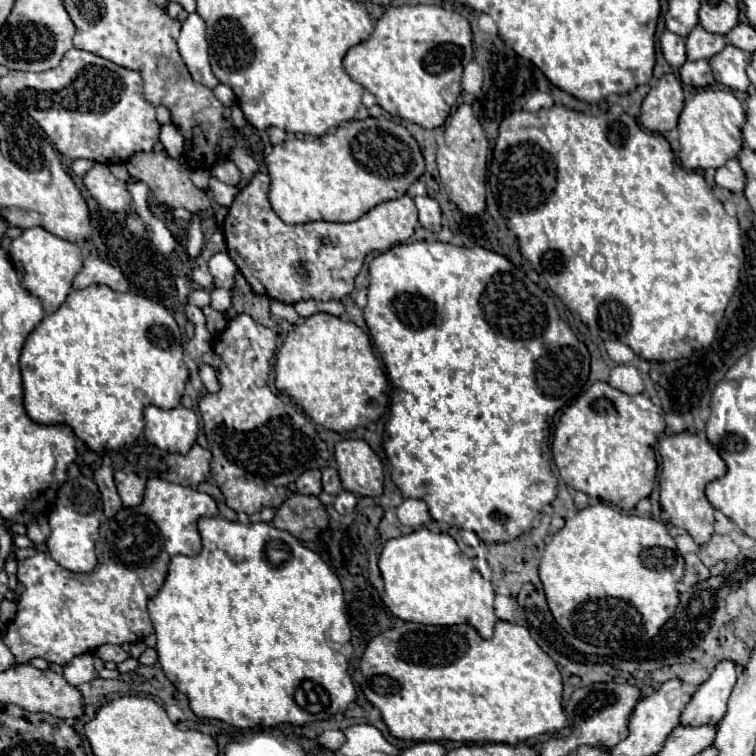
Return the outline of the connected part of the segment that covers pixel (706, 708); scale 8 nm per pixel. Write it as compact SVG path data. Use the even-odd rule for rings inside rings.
M721 661L711 677L693 693L691 703L681 715L683 725L715 725L725 717L727 699L737 681L737 665L733 661Z

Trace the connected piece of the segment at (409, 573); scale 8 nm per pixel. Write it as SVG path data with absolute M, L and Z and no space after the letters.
M419 529L409 535L389 539L379 557L381 577L385 581L385 605L403 621L423 625L473 625L483 639L493 637L497 623L493 609L495 591L485 583L473 561L459 549L447 533Z

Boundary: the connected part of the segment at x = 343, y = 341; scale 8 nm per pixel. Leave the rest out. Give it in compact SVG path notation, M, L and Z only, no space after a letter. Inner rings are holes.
M315 313L307 317L303 325L297 325L289 331L283 347L277 351L275 385L283 393L287 393L313 423L337 433L353 431L377 421L385 413L389 403L389 381L377 357L373 355L369 337L355 323L341 321L339 317L329 313Z

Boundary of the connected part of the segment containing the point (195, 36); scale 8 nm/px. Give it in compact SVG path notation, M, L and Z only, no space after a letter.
M189 13L187 19L181 23L181 35L177 39L179 53L183 55L189 73L201 85L217 85L217 77L211 73L209 67L209 53L207 53L207 37L205 37L205 21L199 13Z

